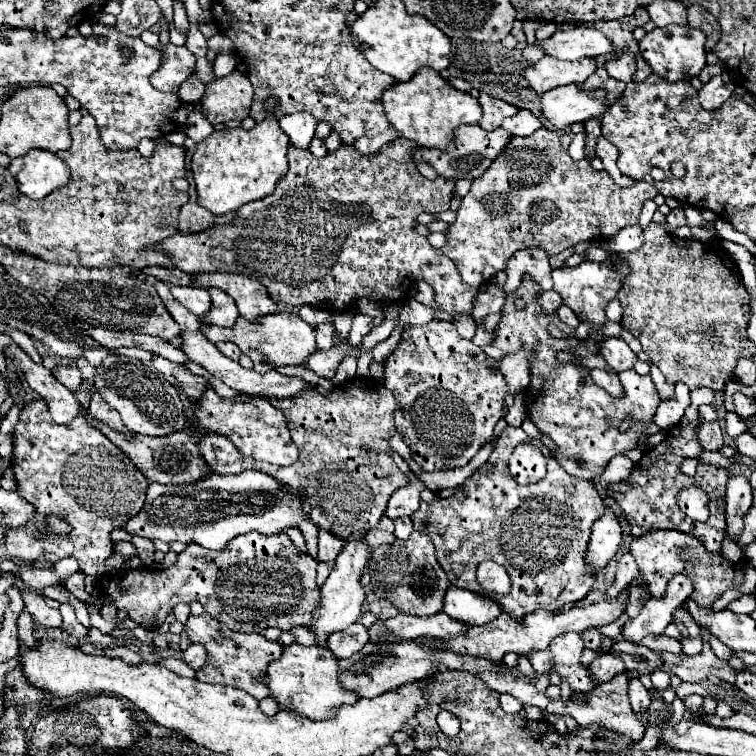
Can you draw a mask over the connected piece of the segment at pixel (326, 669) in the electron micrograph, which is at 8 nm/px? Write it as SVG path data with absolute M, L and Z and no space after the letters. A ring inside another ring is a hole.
M290 644L282 648L282 656L270 664L266 670L268 698L276 700L282 710L306 716L310 720L322 720L332 716L332 708L342 704L354 704L358 698L354 692L348 692L338 682L338 660L328 648L320 646L300 646Z

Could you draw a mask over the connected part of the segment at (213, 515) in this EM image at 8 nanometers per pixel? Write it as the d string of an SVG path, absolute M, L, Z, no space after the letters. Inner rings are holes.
M242 472L238 476L218 476L218 474L210 474L206 476L206 480L198 480L198 484L158 484L158 482L150 482L148 492L146 492L146 502L144 508L140 510L138 516L134 516L128 524L126 524L126 532L132 536L142 536L148 540L162 540L166 544L178 540L184 544L196 542L204 548L210 550L222 550L226 546L228 540L240 536L240 534L248 534L252 530L260 532L260 534L278 534L278 532L286 532L288 528L298 528L304 534L306 540L306 548L310 556L316 556L318 552L318 528L314 528L314 524L304 516L302 512L302 504L294 494L286 494L280 490L280 484L276 484L274 478L270 478L264 472Z

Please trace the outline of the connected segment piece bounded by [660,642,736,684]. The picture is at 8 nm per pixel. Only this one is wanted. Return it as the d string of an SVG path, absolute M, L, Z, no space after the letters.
M704 642L704 650L696 656L674 656L674 654L660 654L664 658L662 670L670 670L684 682L702 682L708 674L718 676L720 680L726 680L730 684L736 682L736 672L730 668L728 662L716 658L710 644Z

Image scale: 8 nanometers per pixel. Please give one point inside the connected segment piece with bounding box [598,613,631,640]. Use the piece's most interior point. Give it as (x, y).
(612, 630)

